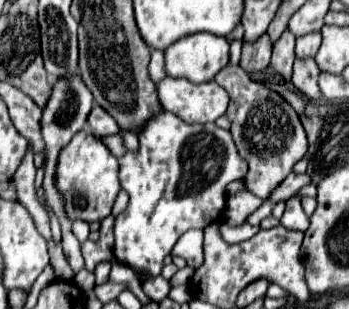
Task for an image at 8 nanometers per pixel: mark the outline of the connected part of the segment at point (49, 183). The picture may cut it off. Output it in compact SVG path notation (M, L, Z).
M72 75L72 77L62 77L56 79L52 85L52 93L50 99L46 101L46 107L42 109L42 119L40 119L40 135L44 139L44 203L46 207L58 217L60 221L60 229L62 229L62 251L72 267L74 273L84 269L84 257L80 253L80 241L74 237L72 233L72 219L66 213L66 197L62 195L62 191L56 187L56 167L58 167L58 155L60 151L70 143L70 139L74 137L74 133L78 133L80 129L84 129L86 123L86 115L92 109L92 93L88 91L88 87L82 83L80 75Z

